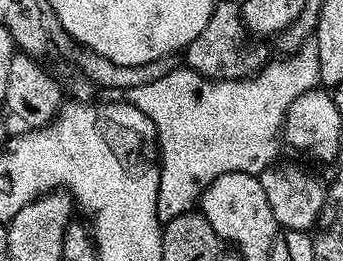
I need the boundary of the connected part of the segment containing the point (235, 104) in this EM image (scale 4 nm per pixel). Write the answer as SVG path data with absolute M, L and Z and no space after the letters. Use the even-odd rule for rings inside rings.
M307 40L295 54L282 58L279 62L270 62L255 78L239 76L237 78L205 78L203 74L189 68L172 68L160 80L152 84L142 84L140 88L125 91L125 101L140 108L144 116L152 120L158 134L158 152L162 175L158 189L158 219L163 224L171 222L176 216L189 214L195 209L203 192L217 178L232 172L259 175L263 170L275 165L280 147L279 135L282 133L282 121L286 119L288 108L298 96L315 89L319 85L320 56L317 45Z

